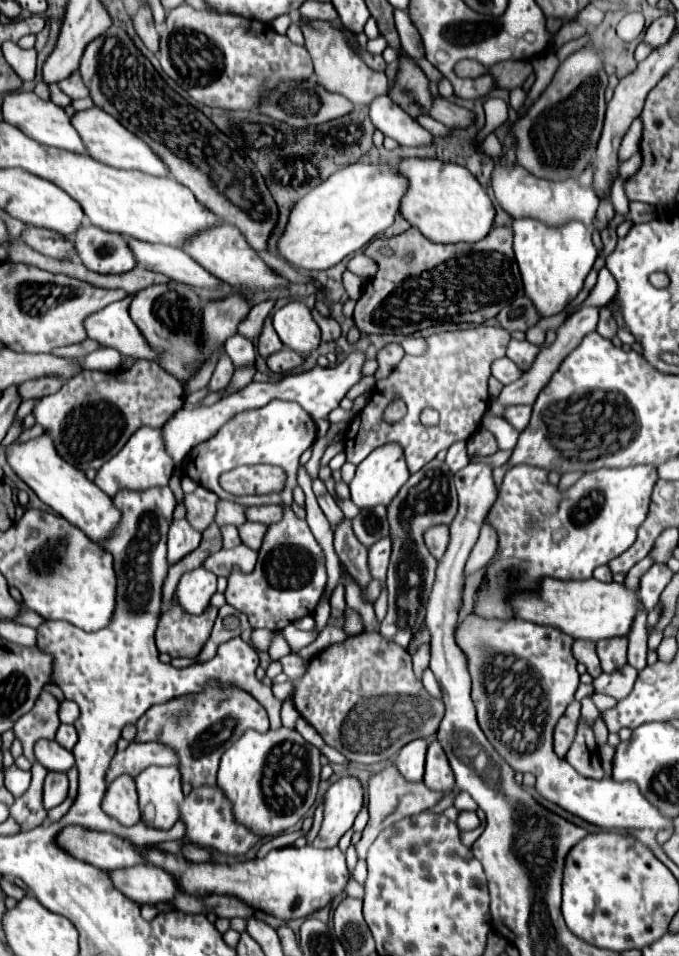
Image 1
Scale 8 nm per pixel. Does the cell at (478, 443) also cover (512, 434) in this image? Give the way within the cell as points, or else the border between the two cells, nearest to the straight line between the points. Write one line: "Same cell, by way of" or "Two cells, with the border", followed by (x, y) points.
Two cells, with the border (483, 426), (488, 431), (491, 431), (494, 434), (494, 437), (496, 437), (498, 442), (499, 450)

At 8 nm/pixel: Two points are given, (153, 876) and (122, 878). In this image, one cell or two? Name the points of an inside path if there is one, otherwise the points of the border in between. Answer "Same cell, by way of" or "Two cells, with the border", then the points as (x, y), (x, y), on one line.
Same cell, by way of (138, 878)

